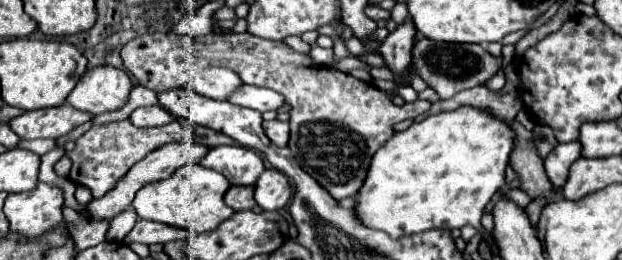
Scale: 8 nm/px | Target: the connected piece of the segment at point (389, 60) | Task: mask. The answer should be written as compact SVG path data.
M407 17L401 25L397 25L395 31L387 35L387 39L381 45L381 57L389 65L389 69L395 75L395 83L399 81L399 73L407 73L409 65L409 47L413 47L413 39L417 35L417 29L413 25L413 19Z

